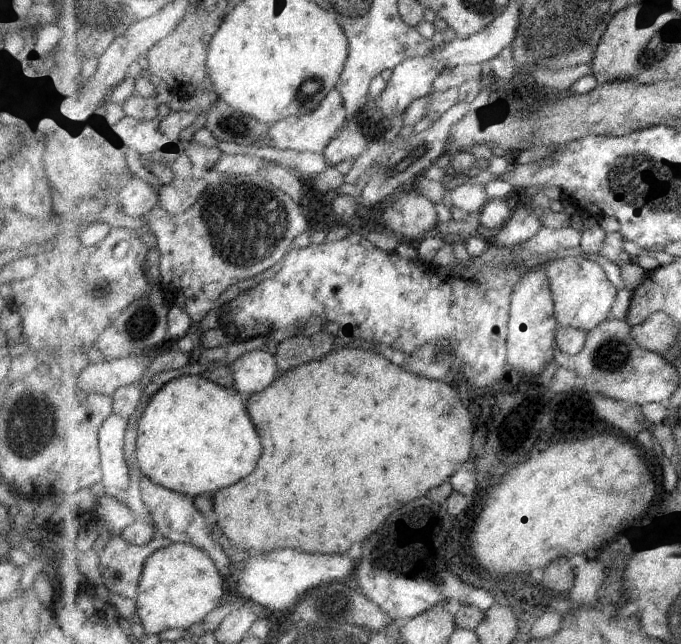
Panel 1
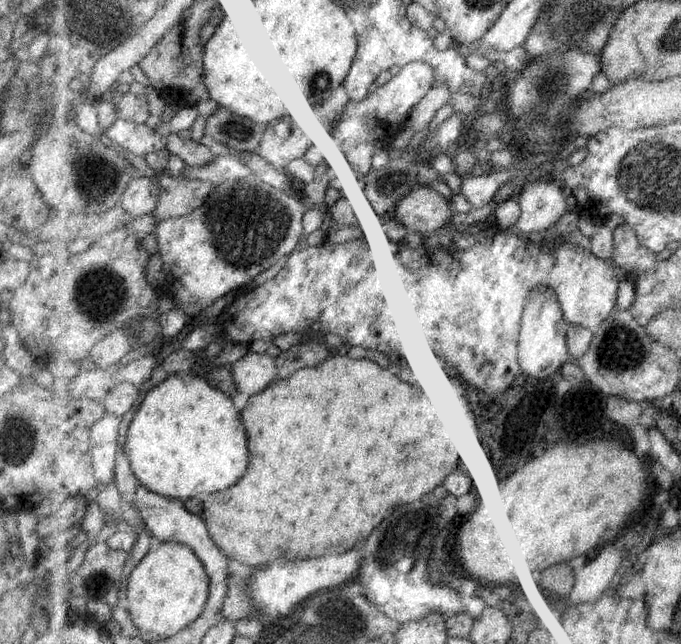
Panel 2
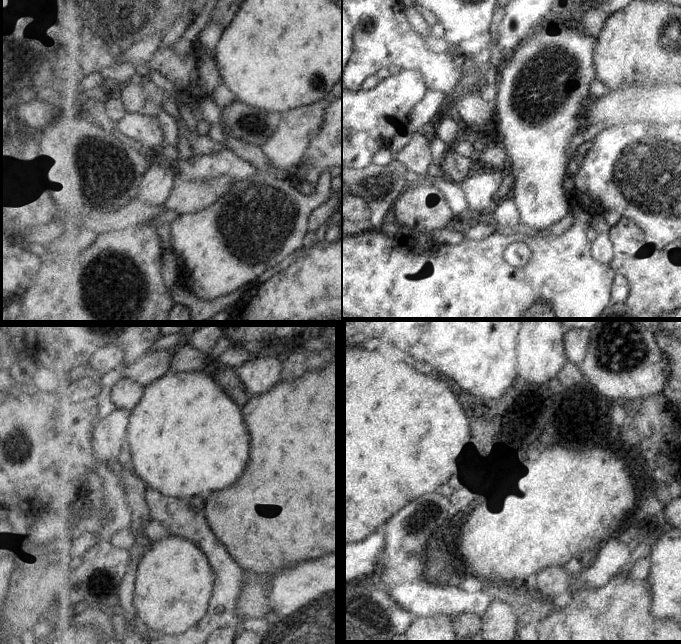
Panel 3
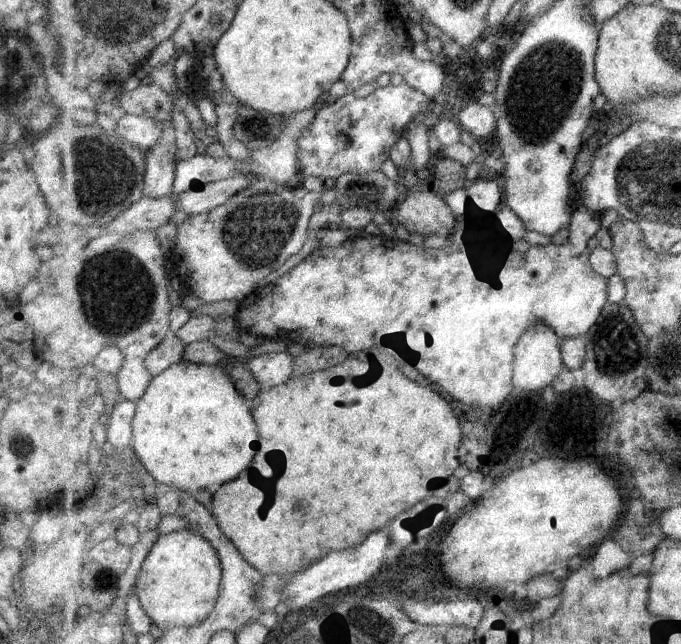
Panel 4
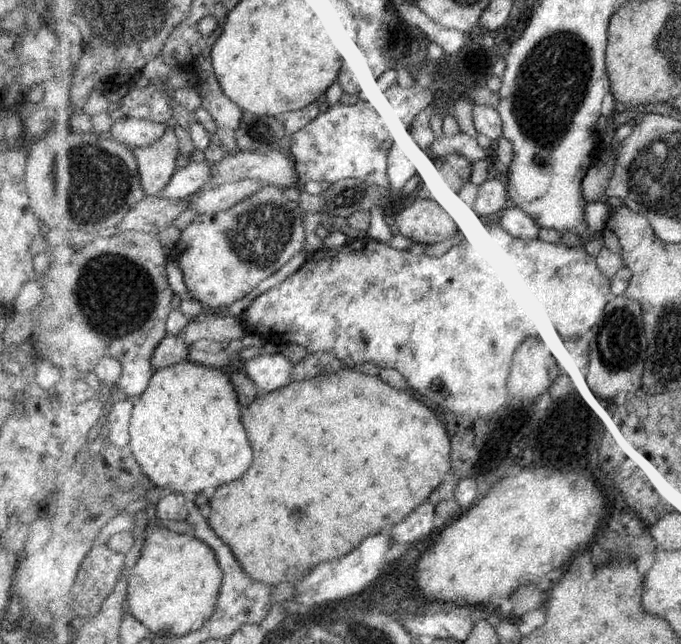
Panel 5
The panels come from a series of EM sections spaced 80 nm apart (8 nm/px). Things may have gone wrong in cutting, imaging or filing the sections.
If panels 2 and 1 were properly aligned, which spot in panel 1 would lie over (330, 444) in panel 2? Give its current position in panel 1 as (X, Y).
(339, 439)

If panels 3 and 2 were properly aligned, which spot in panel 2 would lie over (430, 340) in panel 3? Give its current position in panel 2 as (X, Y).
(435, 339)

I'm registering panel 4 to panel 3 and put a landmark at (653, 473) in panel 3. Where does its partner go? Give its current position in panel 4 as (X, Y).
(648, 478)

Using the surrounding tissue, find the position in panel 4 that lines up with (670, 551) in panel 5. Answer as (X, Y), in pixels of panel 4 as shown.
(677, 546)

